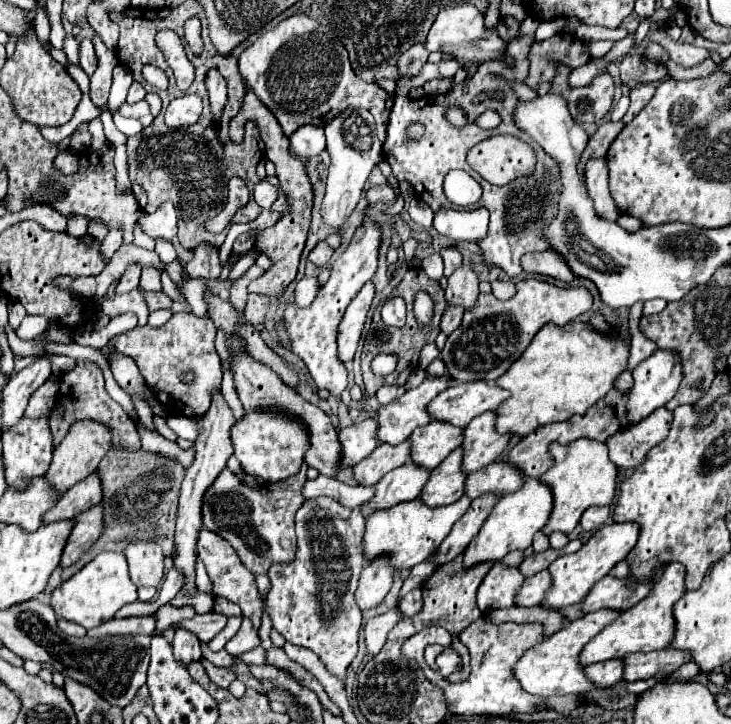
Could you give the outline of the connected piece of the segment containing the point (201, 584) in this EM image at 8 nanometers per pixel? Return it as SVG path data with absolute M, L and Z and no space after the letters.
M197 561L197 587L203 591L203 593L209 593L211 595L211 581L209 581L209 575L205 573L205 567L201 561Z

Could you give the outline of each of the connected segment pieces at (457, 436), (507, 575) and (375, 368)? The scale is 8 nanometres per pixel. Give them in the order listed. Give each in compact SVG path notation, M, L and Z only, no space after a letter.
M433 419L431 423L417 427L411 433L411 459L417 465L435 469L453 449L463 441L463 429L449 425L447 421Z
M499 561L491 567L491 571L485 575L483 583L477 591L477 607L485 611L513 607L519 587L523 585L525 577L517 569L503 567Z
M379 353L373 357L373 363L371 363L371 371L375 375L389 375L393 373L393 369L397 367L397 355L395 353Z

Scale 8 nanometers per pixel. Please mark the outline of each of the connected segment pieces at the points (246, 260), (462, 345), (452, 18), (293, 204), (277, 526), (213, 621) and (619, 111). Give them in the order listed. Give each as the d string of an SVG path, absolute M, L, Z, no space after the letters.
M257 250L253 254L242 256L239 261L233 266L228 280L233 281L233 279L237 279L237 277L244 275L247 270L254 265L255 259L259 253L260 252Z
M527 277L523 281L517 281L517 293L507 301L497 299L493 293L481 293L477 299L477 305L471 311L465 311L461 327L447 337L445 349L441 351L447 373L455 381L477 381L477 379L495 381L521 357L521 353L529 347L533 335L545 323L553 321L557 325L565 325L575 317L583 315L585 311L589 311L591 305L593 305L593 295L585 287L559 287L537 277Z
M459 5L459 7L449 7L449 9L443 9L429 35L427 35L427 41L425 41L425 47L429 51L443 51L445 55L453 55L457 57L459 61L489 61L489 59L499 59L505 51L505 41L497 35L495 29L491 31L485 31L485 25L483 25L483 15L479 13L477 7L473 5Z
M251 89L245 95L243 107L241 107L241 115L243 121L255 121L259 131L261 131L261 139L265 141L265 155L267 159L271 159L277 167L277 179L281 185L281 191L287 195L287 203L289 209L279 217L279 221L269 227L263 229L257 239L255 245L271 259L271 269L267 269L259 279L255 279L249 285L251 293L259 293L259 295L269 295L269 297L281 297L283 291L287 289L287 285L295 279L297 275L297 265L299 265L299 255L305 247L305 239L307 239L307 229L309 229L309 221L311 221L311 199L313 199L313 191L305 173L305 165L289 153L289 139L285 137L285 133L281 131L281 125L277 123L277 119L273 117L273 113L269 113L269 109L265 109L265 105L261 105L261 101L257 101L255 93L251 93Z
M303 463L301 471L285 481L263 485L253 491L243 485L229 469L223 469L221 477L209 487L203 505L203 527L221 535L231 543L237 551L243 565L253 575L263 575L271 565L289 563L297 553L297 537L295 537L295 513L305 503L303 485L307 481L307 465Z
M209 611L205 615L195 615L193 619L187 619L187 621L181 621L183 627L187 627L189 631L197 633L197 637L207 643L211 641L227 623L227 617L221 615L221 613L215 613L215 611Z
M623 84L621 90L621 99L617 101L617 105L615 105L615 109L613 109L613 115L611 115L611 119L613 119L613 121L621 121L621 119L623 119L625 113L627 112L627 107L629 107L630 104L630 89L625 84Z

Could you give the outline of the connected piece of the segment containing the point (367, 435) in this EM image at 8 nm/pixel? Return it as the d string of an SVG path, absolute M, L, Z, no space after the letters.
M377 417L365 419L361 423L353 423L351 427L345 427L345 429L339 429L339 441L343 447L341 461L345 467L359 463L363 457L367 457L369 453L373 453L373 449L379 447L377 429L379 429Z

